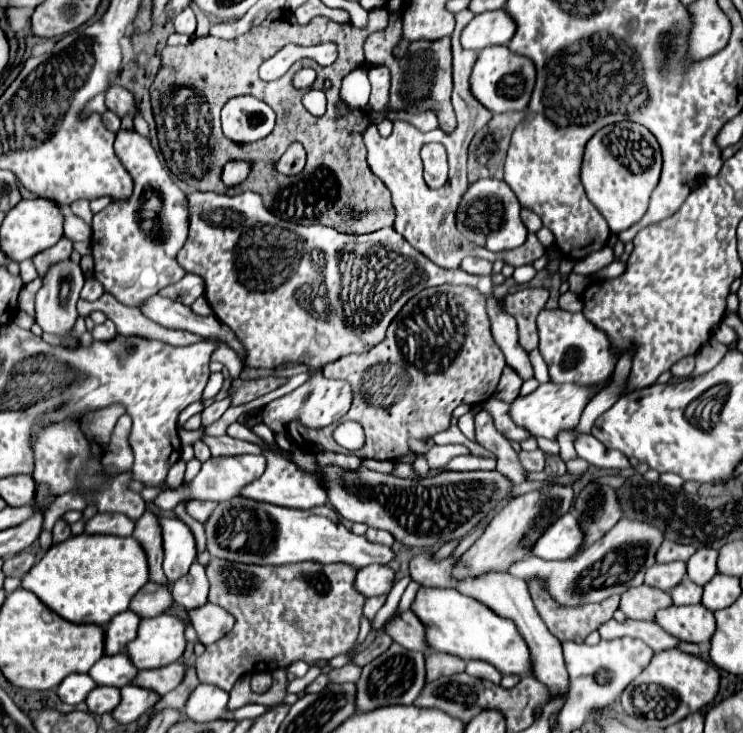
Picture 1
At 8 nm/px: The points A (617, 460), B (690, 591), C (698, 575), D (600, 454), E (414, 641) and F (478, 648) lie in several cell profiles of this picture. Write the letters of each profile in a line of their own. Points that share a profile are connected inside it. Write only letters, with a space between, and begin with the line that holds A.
A D
B
C
E
F

